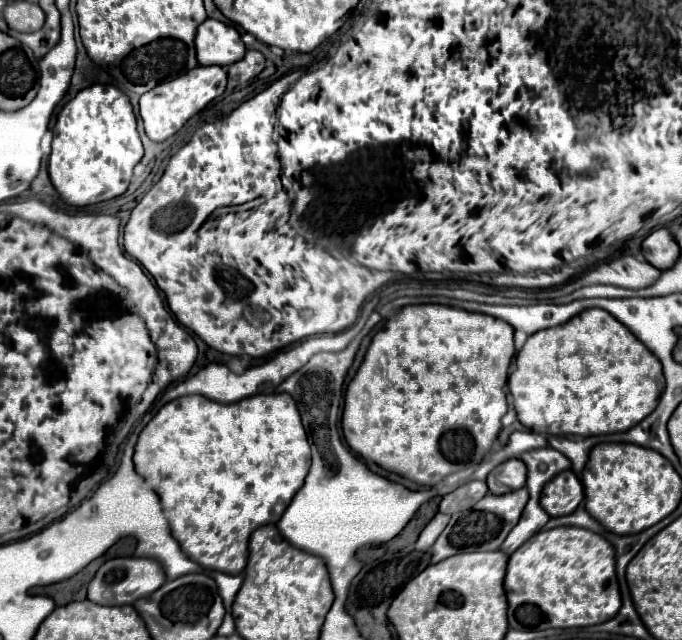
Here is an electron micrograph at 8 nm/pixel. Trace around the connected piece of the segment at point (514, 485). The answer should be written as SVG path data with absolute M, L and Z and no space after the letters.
M518 458L502 462L488 474L488 490L492 494L506 494L522 488L524 484L526 484L526 466Z

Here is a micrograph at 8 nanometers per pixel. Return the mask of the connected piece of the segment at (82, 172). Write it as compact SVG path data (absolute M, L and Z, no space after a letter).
M110 84L80 90L58 114L54 126L48 174L60 196L74 206L98 204L126 192L144 148L128 96Z

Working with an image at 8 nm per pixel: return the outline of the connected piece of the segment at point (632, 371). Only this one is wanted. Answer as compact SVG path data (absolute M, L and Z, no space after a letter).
M590 308L558 328L532 334L516 356L516 370L508 378L514 410L522 426L546 436L598 436L626 432L644 420L658 404L664 390L664 374L658 358L646 350L610 312Z

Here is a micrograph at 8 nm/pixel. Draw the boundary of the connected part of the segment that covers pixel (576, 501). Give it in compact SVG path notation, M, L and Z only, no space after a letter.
M572 470L554 476L542 490L540 504L550 516L572 514L584 500L584 488Z

